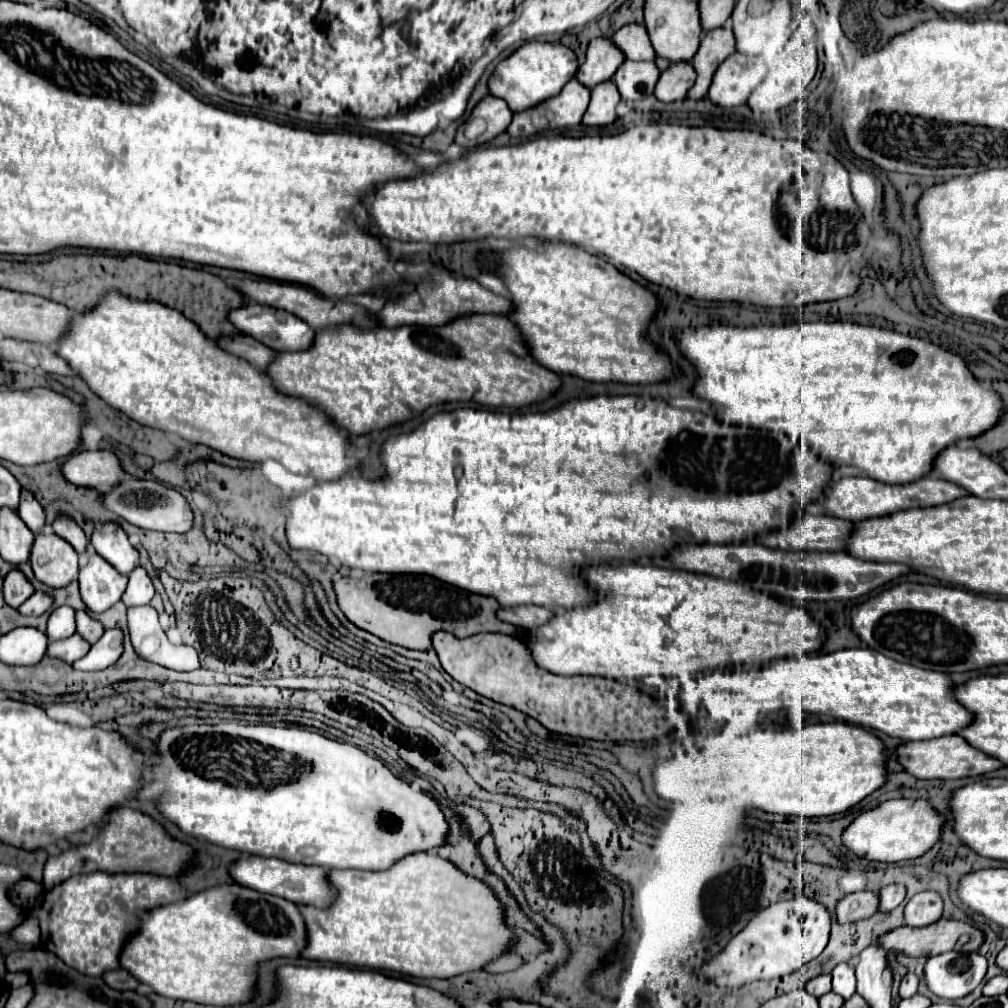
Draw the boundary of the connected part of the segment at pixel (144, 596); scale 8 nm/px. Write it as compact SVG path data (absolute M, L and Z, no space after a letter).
M137 566L129 574L129 584L121 598L123 604L125 606L143 606L143 604L149 604L153 596L155 596L155 586L153 586L151 578L147 576L147 572L141 566Z

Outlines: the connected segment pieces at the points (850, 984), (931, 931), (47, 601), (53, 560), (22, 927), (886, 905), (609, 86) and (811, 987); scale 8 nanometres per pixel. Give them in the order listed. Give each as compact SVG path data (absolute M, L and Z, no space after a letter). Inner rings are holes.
M839 964L839 966L835 966L831 976L833 976L835 994L843 996L845 1000L855 994L855 970L853 968L849 968L847 964Z
M937 920L929 926L923 926L923 928L911 928L911 926L899 926L891 932L885 932L877 938L877 946L883 946L887 952L901 952L905 956L925 956L925 958L931 958L931 956L937 956L937 954L943 954L943 952L949 952L949 950L963 950L963 952L973 952L979 948L979 944L983 942L983 932L975 930L973 926L965 924L965 922L957 922L957 920ZM969 934L971 940L963 946L957 946L959 938Z
M35 592L31 598L27 598L17 610L25 616L41 616L49 606L51 606L51 596L43 594L43 592Z
M39 534L29 558L35 578L51 588L65 588L77 578L77 552L57 534Z
M27 918L27 920L23 920L19 926L15 926L15 928L9 932L9 936L11 936L13 940L17 940L19 944L39 946L39 938L41 938L41 934L39 934L39 924L37 924L33 918Z
M889 884L879 890L879 912L889 912L897 908L905 898L905 886L903 884Z
M611 80L591 88L591 102L583 116L583 124L587 126L607 126L615 116L615 108L619 104L619 92Z
M823 974L823 976L817 976L817 978L809 980L807 982L807 992L815 998L821 998L823 994L829 994L831 992L831 976Z

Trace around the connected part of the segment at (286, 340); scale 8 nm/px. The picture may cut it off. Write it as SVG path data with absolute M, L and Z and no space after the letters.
M247 304L241 308L229 310L227 318L239 332L259 340L261 344L265 344L273 350L289 350L289 352L305 350L313 342L313 330L295 314L279 310L279 308L271 308L271 306L263 306L263 304Z

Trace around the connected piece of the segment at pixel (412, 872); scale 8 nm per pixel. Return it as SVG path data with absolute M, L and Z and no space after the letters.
M433 852L407 854L399 860L395 860L395 864L389 866L387 870L377 870L377 872L373 872L373 870L367 870L367 872L363 872L363 870L327 870L327 882L337 890L337 896L331 902L331 906L315 908L315 906L307 906L307 904L297 904L299 912L303 914L305 928L307 928L307 944L301 950L301 956L307 960L323 960L323 962L335 962L335 964L351 964L351 966L359 966L359 968L391 970L391 972L401 972L401 974L409 974L409 976L417 976L417 978L451 978L451 976L457 976L457 974L463 974L469 970L483 968L491 958L495 958L499 952L509 948L511 932L503 924L501 902L497 900L497 896L483 882L479 882L471 876L465 876L455 864L439 858Z

